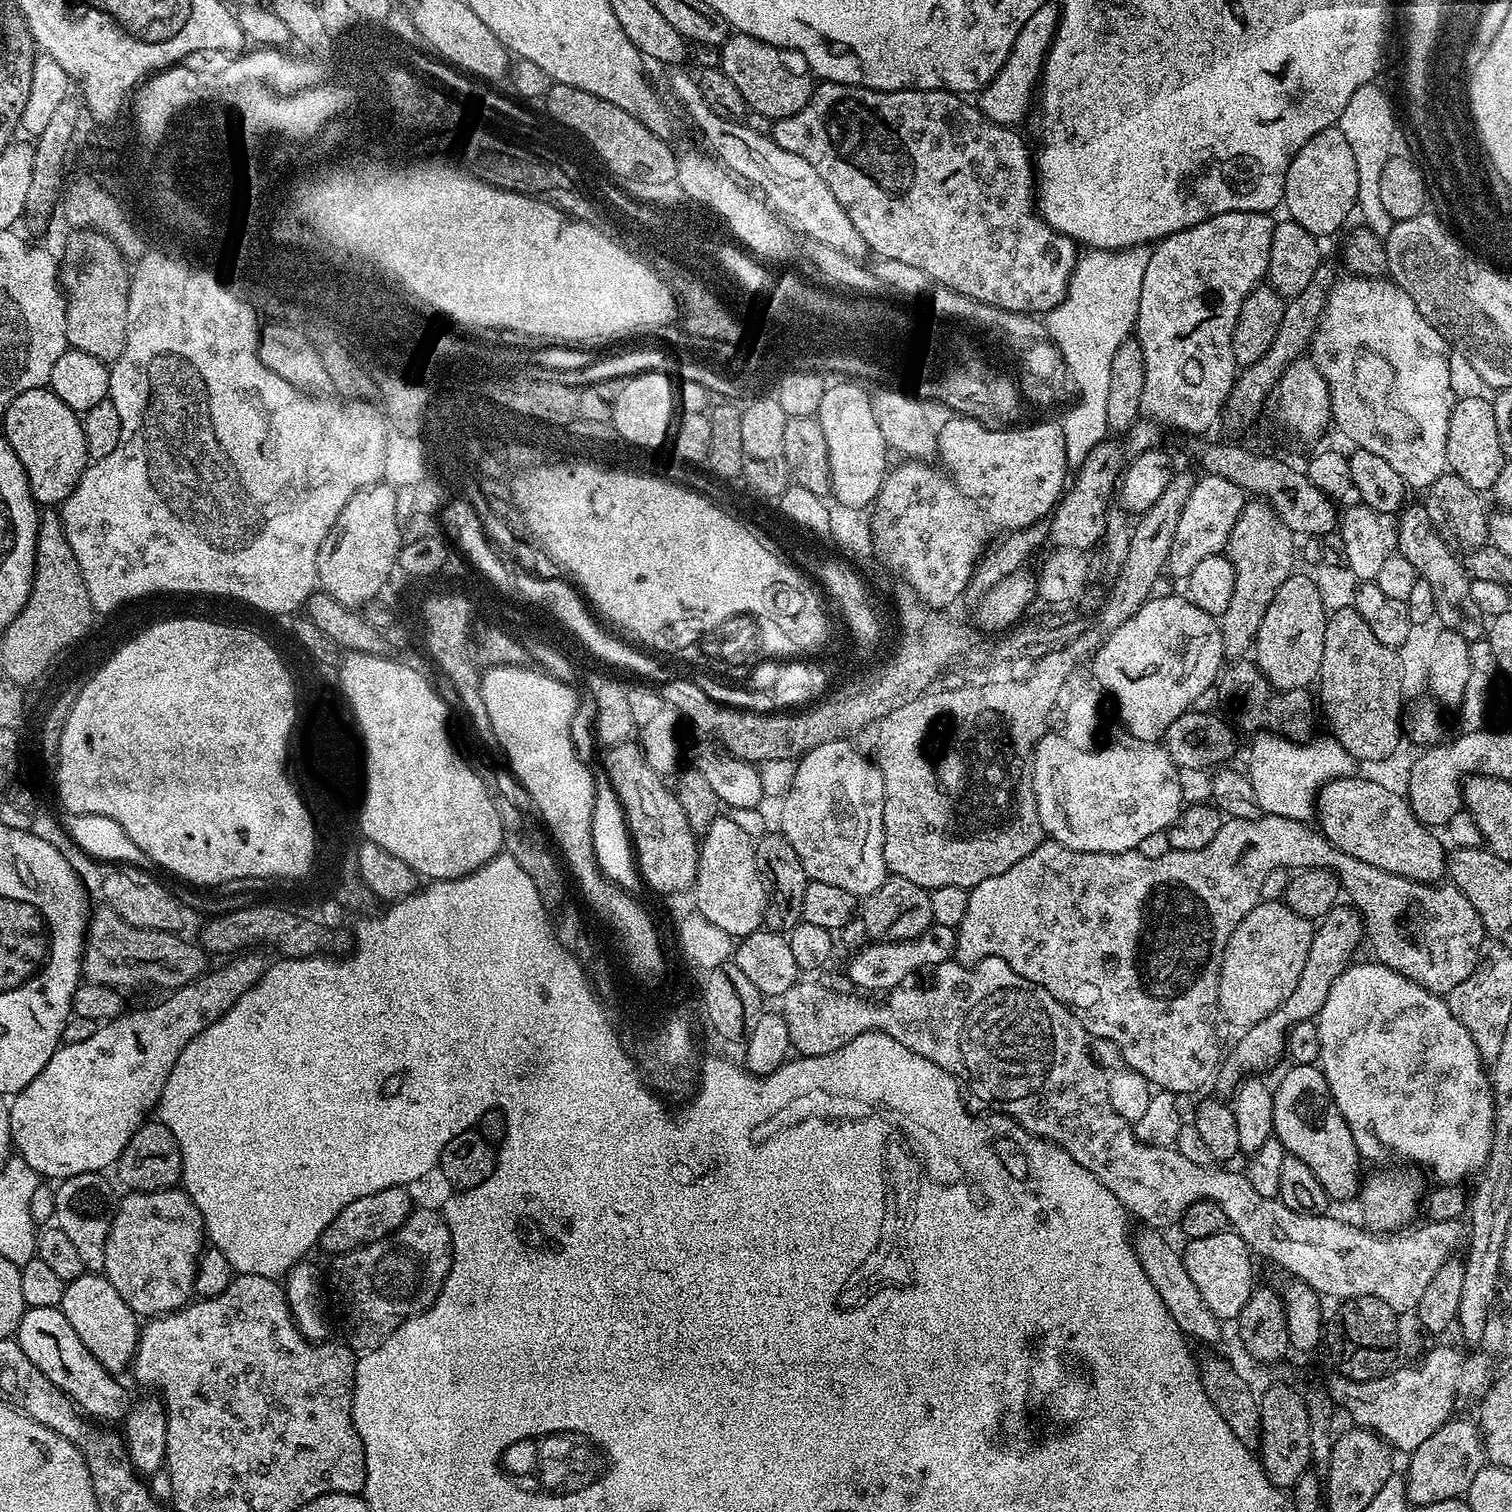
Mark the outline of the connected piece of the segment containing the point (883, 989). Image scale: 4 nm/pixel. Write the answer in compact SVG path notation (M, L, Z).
M933 923L917 940L889 940L887 942L869 942L855 953L848 964L848 976L860 989L868 994L887 993L905 983L907 976L915 974L919 968L935 969L937 964L945 964L956 955L957 929Z

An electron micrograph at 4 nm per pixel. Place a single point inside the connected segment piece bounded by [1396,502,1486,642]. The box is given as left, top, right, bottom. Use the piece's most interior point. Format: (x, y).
(1418, 540)

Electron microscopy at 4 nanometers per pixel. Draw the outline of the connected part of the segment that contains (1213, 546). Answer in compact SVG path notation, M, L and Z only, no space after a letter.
M1219 474L1200 476L1196 485L1190 490L1190 498L1186 498L1186 506L1182 506L1182 515L1178 517L1178 526L1174 530L1174 542L1170 542L1167 571L1180 578L1187 578L1190 570L1211 556L1221 555L1228 547L1228 539L1234 530L1234 522L1238 522L1238 514L1246 503L1246 493L1232 480L1222 478Z

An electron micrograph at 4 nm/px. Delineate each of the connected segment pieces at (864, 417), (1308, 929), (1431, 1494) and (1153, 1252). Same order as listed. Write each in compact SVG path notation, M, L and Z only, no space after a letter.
M856 382L844 383L848 384L829 383L825 387L822 406L818 406L815 419L822 426L822 434L826 434L832 483L830 492L835 503L864 510L875 501L884 477L890 471L890 449L874 418L869 389Z
M1261 900L1254 905L1246 918L1238 922L1234 934L1230 934L1222 954L1218 982L1221 1017L1236 1030L1243 1030L1274 1014L1294 994L1294 986L1298 986L1302 966L1306 966L1310 954L1313 931L1313 921L1294 914L1290 906L1279 900Z
M1451 1418L1431 1434L1422 1445L1410 1452L1408 1476L1404 1480L1404 1489L1409 1505L1438 1503L1446 1499L1463 1497L1474 1482L1474 1474L1482 1470L1486 1463L1484 1438L1475 1423L1468 1420Z
M1149 1227L1140 1231L1144 1232L1138 1233L1137 1236L1135 1233L1134 1236L1136 1257L1142 1268L1146 1270L1146 1278L1150 1278L1150 1282L1158 1290L1158 1298L1162 1298L1166 1310L1170 1310L1170 1318L1174 1318L1174 1322L1178 1322L1185 1337L1191 1338L1193 1341L1195 1341L1194 1339L1201 1340L1204 1344L1218 1343L1222 1322L1210 1311L1206 1302L1202 1302L1202 1294L1198 1294L1198 1286L1194 1286L1190 1274L1186 1274L1183 1255L1177 1249L1175 1252L1164 1241L1165 1233L1163 1231Z

